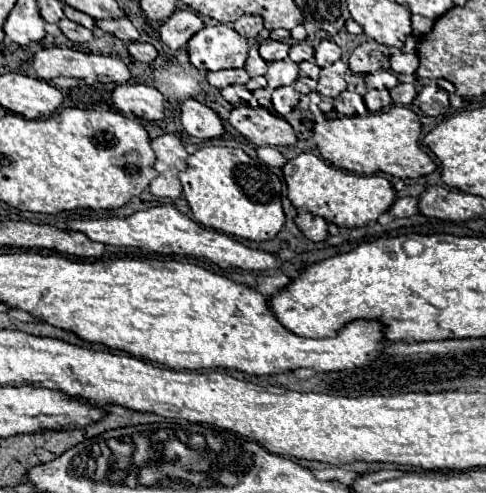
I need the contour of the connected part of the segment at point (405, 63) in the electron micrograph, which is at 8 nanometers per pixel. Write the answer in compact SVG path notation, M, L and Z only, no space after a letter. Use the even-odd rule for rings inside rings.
M397 53L391 57L391 69L395 73L403 75L413 75L419 69L419 57L415 53Z

